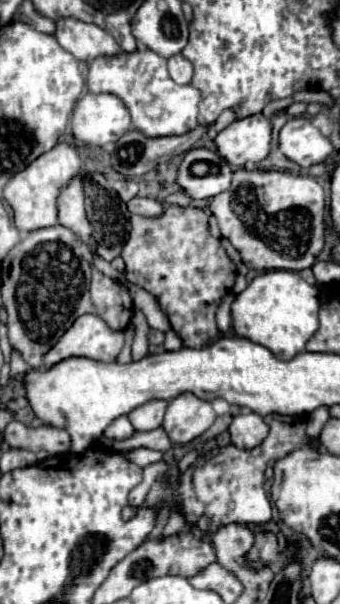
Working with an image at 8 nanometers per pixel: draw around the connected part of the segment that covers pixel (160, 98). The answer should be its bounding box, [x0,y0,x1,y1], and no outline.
[87,51,201,137]

